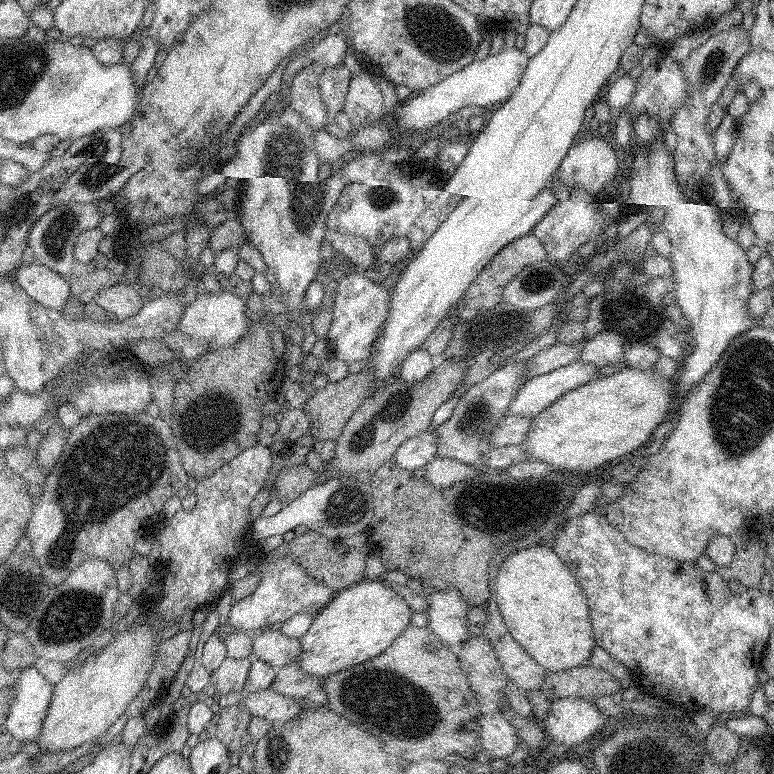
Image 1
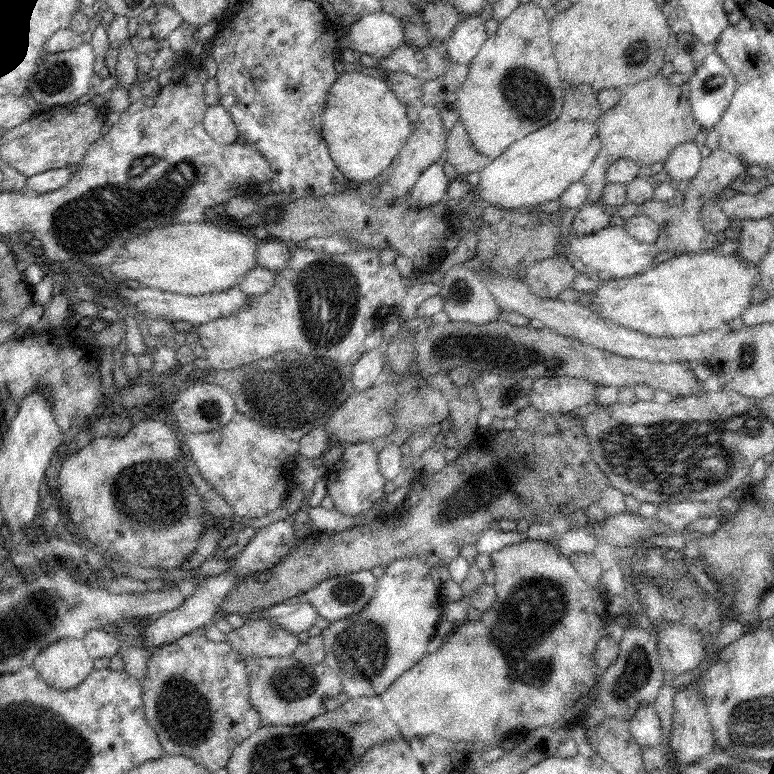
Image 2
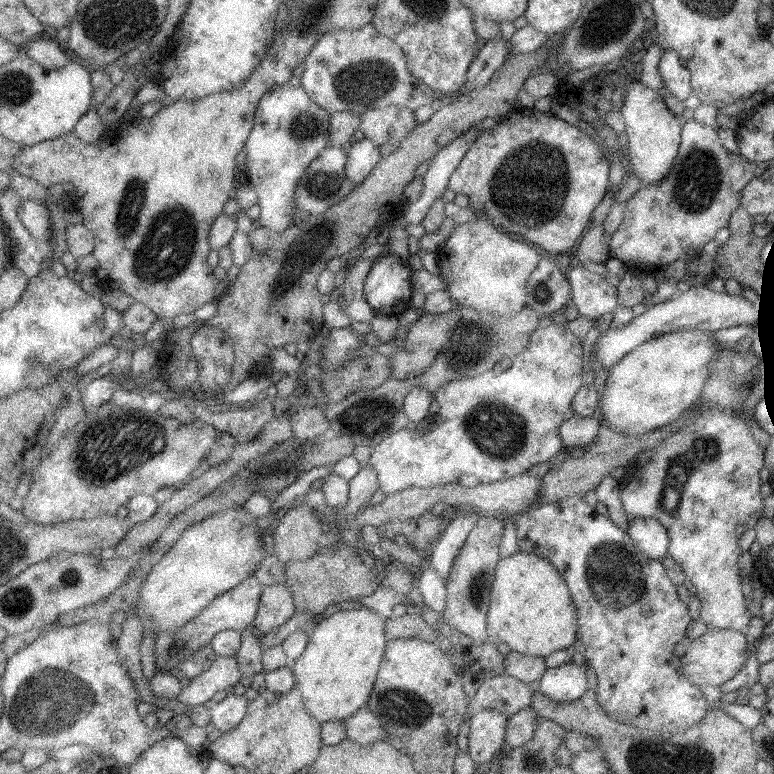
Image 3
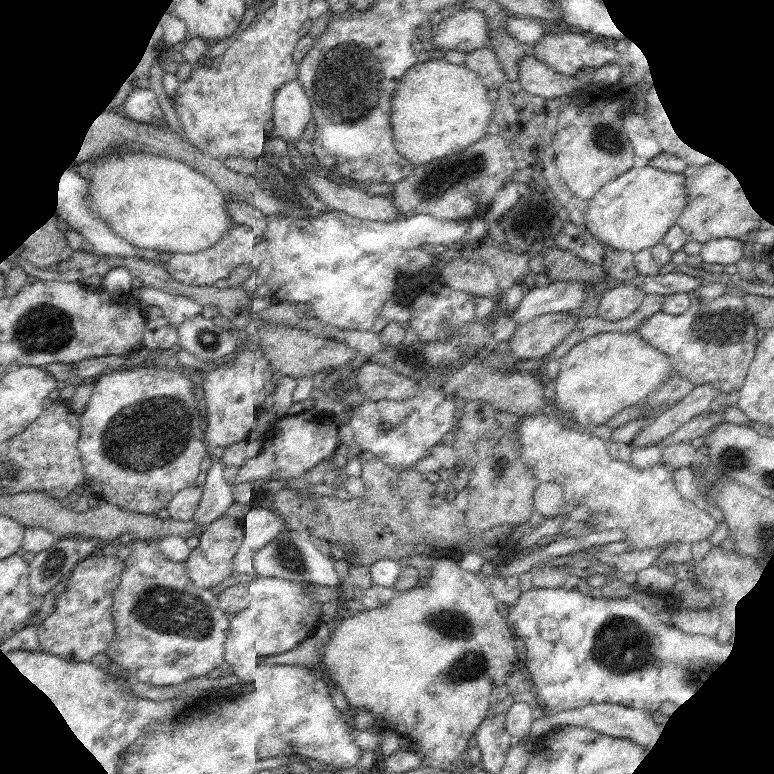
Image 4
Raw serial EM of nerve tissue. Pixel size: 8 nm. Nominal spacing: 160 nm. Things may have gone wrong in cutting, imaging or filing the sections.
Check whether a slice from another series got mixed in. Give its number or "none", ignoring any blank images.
none

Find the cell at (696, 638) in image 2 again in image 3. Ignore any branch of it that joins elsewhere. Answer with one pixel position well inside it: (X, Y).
(12, 286)

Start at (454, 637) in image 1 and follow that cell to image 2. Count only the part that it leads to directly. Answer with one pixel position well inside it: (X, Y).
(432, 186)

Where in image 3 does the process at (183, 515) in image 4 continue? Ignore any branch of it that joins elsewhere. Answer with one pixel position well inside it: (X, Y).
(435, 181)

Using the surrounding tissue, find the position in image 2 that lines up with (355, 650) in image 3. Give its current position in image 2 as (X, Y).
(533, 163)

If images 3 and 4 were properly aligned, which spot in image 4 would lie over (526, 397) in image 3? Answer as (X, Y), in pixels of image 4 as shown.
(305, 269)

